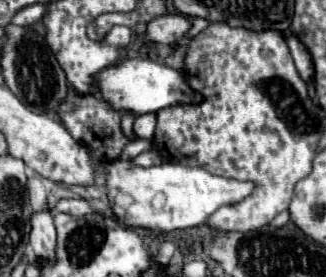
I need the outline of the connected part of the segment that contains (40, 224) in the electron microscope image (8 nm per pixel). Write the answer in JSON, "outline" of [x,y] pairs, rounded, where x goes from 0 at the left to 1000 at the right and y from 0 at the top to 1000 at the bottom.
{"outline":[[[138,744],[126,765],[107,765],[95,780],[95,888],[107,903],[107,924],[120,939],[163,939],[169,931],[169,809],[163,773]]]}

